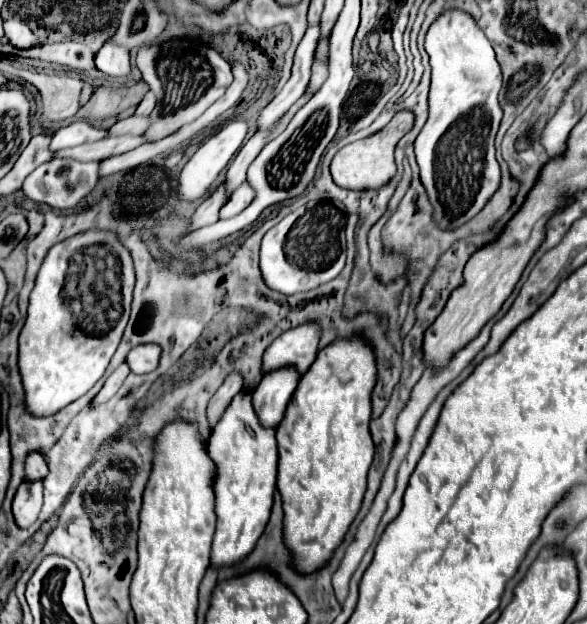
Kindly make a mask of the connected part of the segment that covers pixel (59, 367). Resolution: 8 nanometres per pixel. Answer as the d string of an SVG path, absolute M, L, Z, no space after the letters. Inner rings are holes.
M101 230L71 236L53 246L43 260L29 298L17 358L25 408L33 416L53 416L73 400L81 398L103 376L113 352L117 350L129 320L135 276L127 250L121 252L121 256L107 250L113 248L113 236L113 232ZM75 254L77 260L71 260Z

